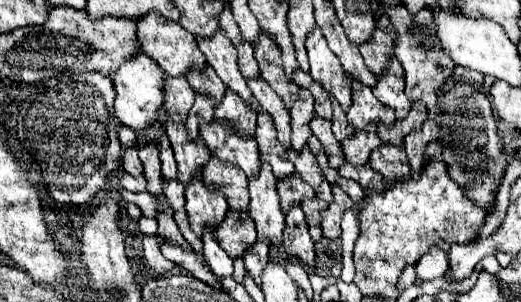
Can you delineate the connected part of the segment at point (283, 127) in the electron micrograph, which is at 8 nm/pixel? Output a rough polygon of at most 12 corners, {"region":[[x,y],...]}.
{"region":[[262,80],[248,88],[270,112],[280,144],[290,150],[290,116],[276,92]]}

